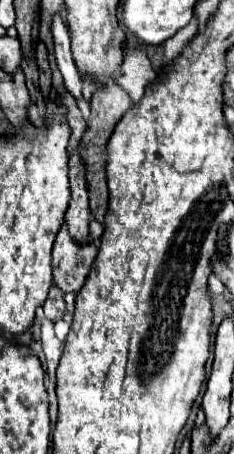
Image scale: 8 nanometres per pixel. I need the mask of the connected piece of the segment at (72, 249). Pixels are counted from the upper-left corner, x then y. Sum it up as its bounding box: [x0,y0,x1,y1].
[52,224,96,292]

